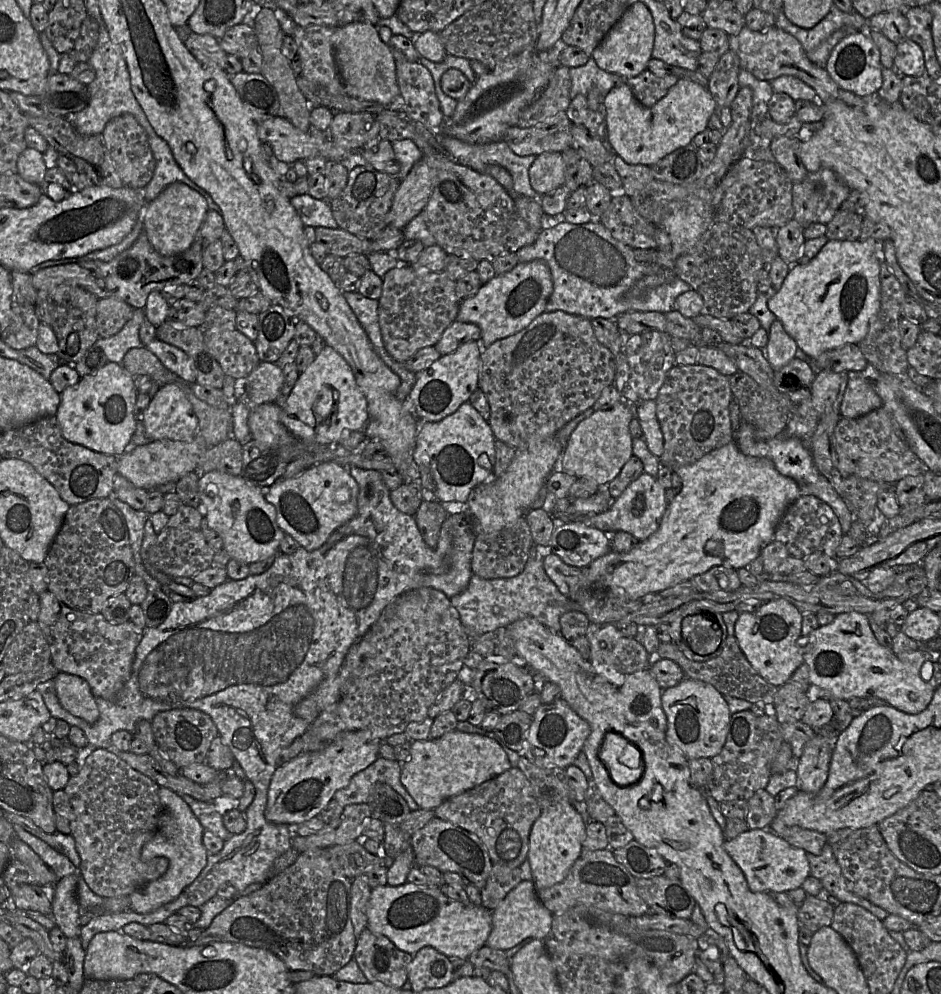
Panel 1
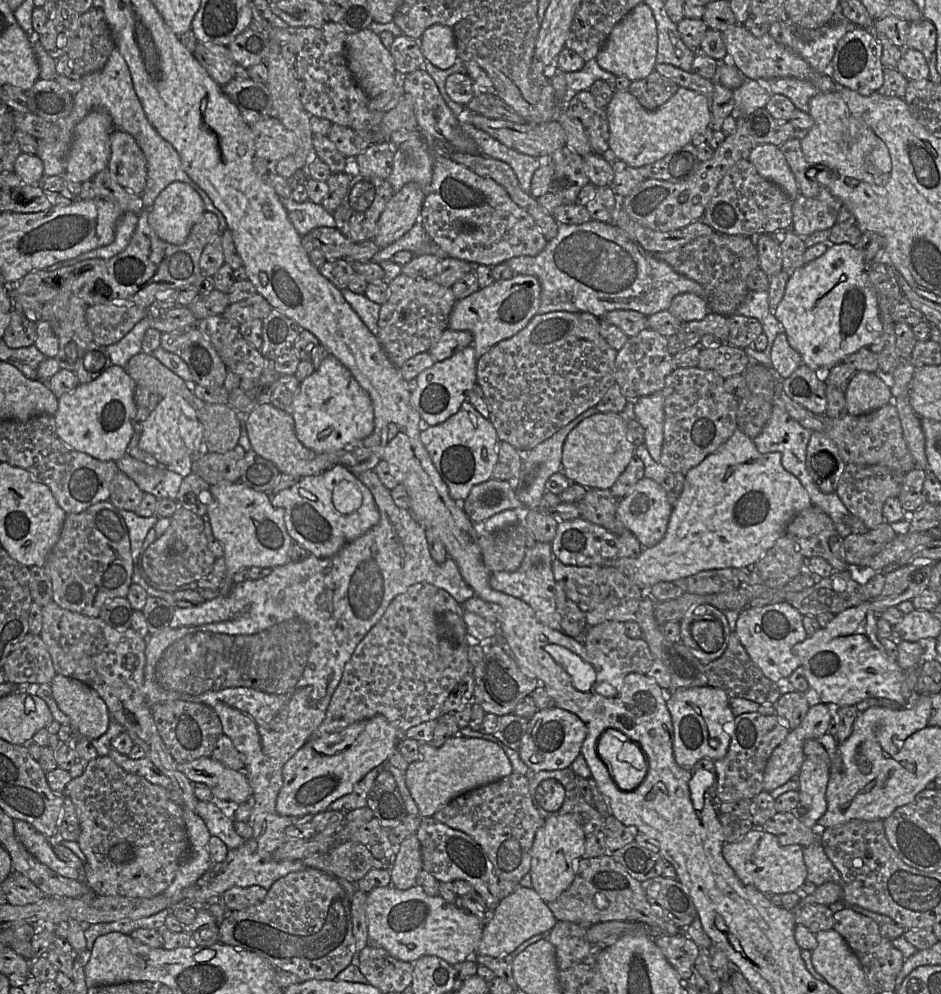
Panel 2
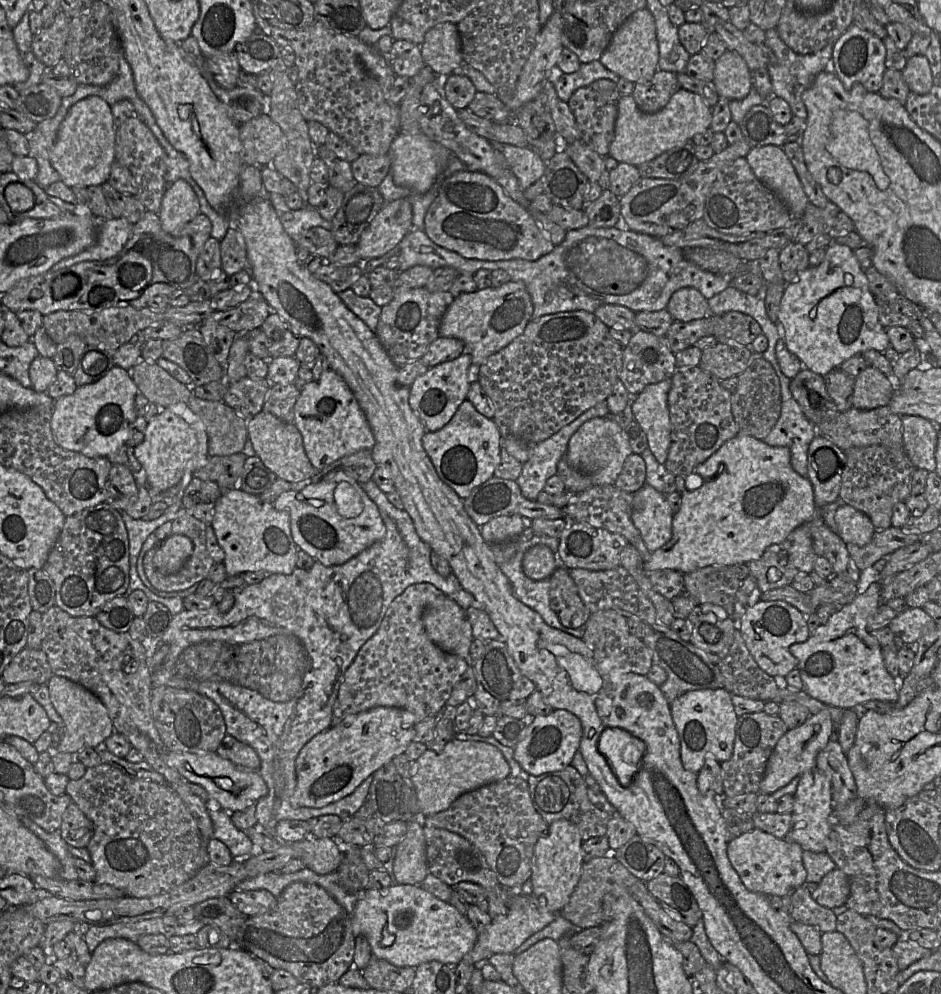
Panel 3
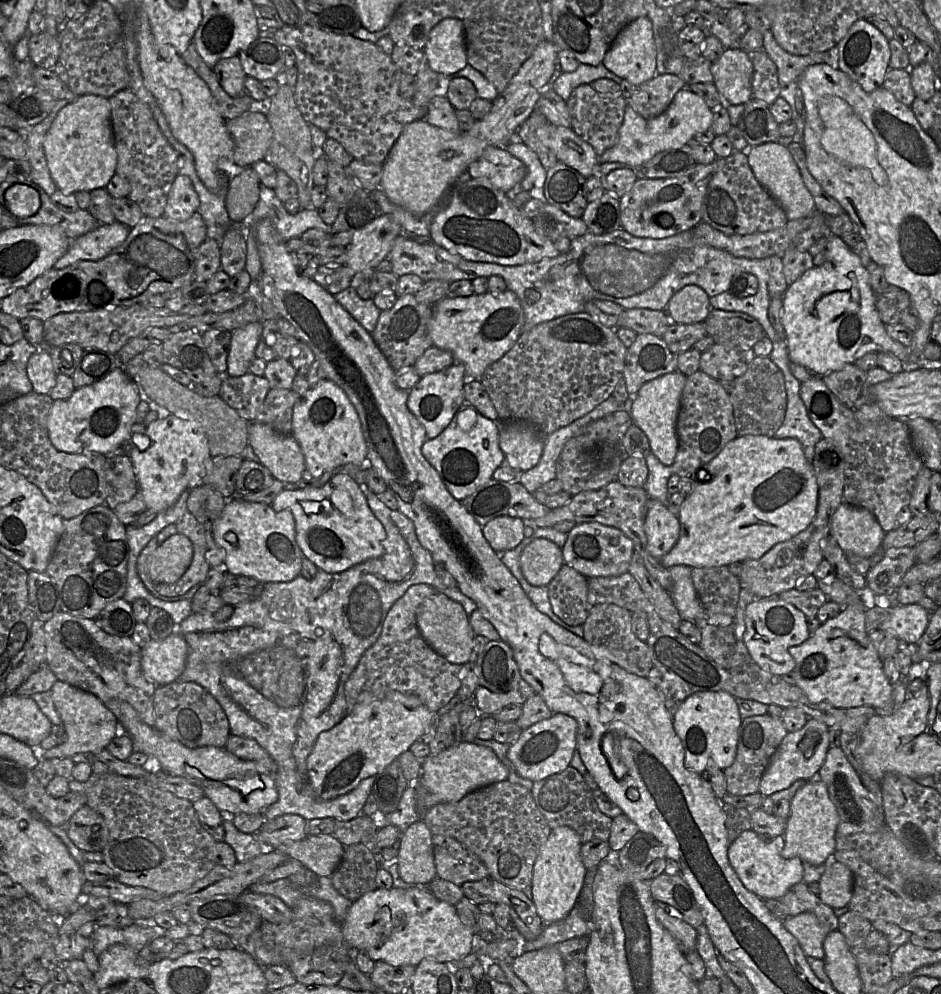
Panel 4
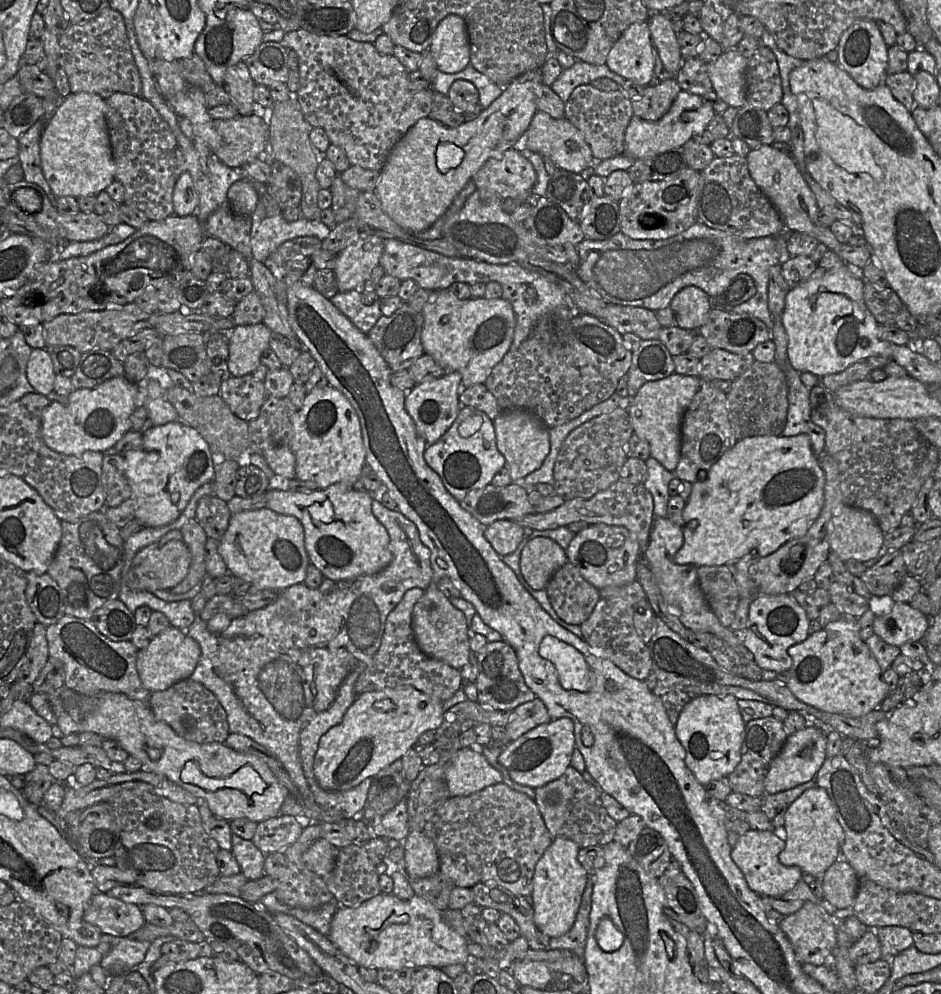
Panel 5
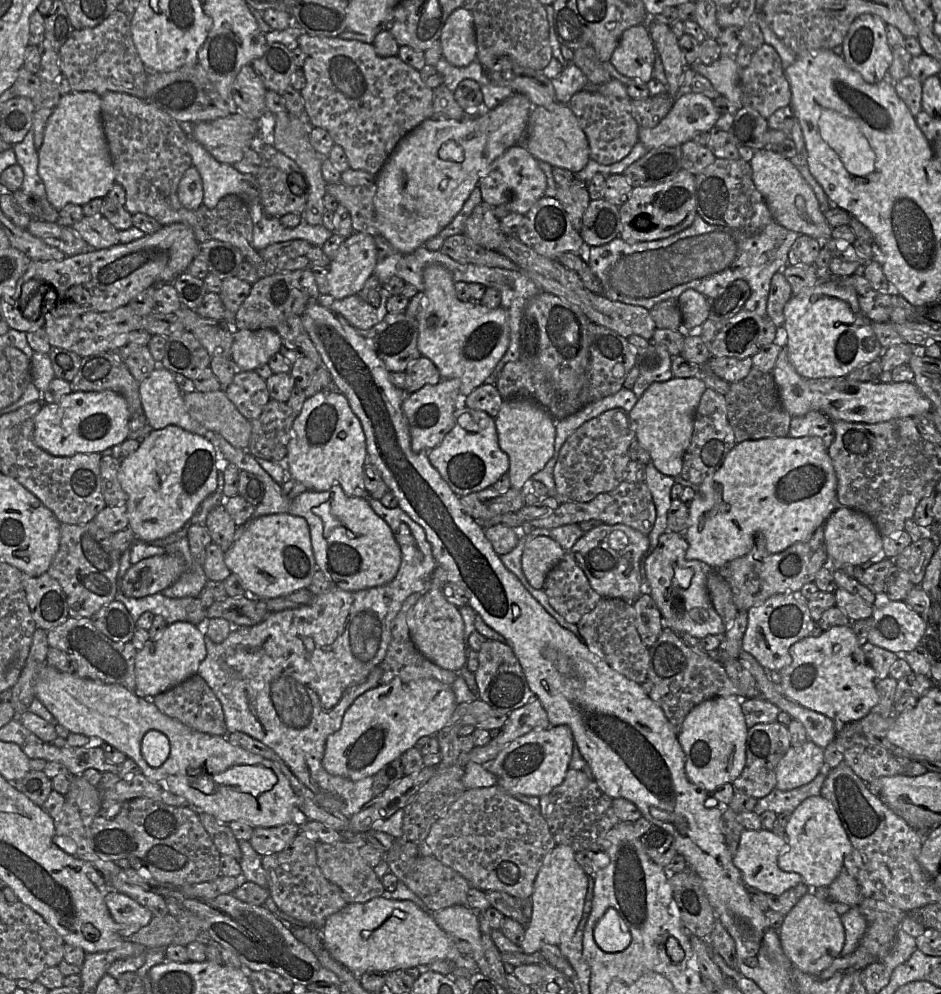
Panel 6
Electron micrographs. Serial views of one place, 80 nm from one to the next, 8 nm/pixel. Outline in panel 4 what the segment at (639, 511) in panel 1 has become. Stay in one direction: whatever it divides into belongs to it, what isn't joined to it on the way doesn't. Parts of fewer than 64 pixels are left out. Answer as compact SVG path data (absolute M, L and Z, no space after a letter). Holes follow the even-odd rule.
M649 499L644 521L647 550L657 560L666 555L677 543L680 524L668 506Z

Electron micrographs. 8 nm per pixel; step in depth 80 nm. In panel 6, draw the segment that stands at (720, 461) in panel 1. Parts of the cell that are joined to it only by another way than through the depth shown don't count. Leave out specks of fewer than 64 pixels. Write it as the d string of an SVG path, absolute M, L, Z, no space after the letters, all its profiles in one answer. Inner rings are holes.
M787 436L736 443L723 464L699 485L688 505L689 525L684 538L689 546L685 557L687 560L701 561L717 570L748 554L759 534L766 540L766 550L776 554L796 542L809 541L816 529L824 525L839 506L837 476L821 438Z

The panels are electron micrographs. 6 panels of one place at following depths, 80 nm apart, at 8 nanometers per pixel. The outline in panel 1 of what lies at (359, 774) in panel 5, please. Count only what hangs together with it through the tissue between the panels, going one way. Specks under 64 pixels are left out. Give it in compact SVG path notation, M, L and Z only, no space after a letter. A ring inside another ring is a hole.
M345 731L317 751L302 752L289 762L277 767L268 789L265 818L276 824L300 824L315 817L334 798L334 793L349 785L351 778L367 768L379 756L379 747L383 740L373 738L370 731Z

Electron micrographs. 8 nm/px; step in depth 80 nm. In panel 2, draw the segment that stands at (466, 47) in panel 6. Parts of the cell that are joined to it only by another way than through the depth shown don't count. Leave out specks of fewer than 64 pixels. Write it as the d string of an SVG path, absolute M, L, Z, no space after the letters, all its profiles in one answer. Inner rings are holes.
M430 26L423 32L419 47L425 60L441 70L450 68L458 60L452 27Z

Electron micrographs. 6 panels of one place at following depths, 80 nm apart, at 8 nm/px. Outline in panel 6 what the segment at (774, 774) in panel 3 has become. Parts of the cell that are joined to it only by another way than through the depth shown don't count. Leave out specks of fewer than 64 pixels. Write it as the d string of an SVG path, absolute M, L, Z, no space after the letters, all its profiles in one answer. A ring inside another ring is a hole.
M810 740L800 746L791 746L777 765L775 788L787 791L803 786L811 782L825 768L823 748Z

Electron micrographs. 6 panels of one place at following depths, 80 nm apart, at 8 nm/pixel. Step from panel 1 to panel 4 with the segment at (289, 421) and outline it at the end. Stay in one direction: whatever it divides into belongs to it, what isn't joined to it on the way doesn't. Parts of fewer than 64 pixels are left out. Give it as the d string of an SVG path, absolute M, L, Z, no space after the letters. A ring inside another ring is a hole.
M324 379L315 387L310 388L294 406L292 435L299 443L304 455L308 476L320 478L324 473L346 464L367 466L367 445L358 413L344 390L329 379Z

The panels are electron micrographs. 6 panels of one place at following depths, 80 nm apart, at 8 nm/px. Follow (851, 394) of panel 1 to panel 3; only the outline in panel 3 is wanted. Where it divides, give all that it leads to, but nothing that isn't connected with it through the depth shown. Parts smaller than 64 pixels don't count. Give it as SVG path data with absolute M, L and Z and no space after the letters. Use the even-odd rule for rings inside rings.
M866 367L855 378L853 407L870 410L888 405L897 383L892 373L887 376L874 367Z

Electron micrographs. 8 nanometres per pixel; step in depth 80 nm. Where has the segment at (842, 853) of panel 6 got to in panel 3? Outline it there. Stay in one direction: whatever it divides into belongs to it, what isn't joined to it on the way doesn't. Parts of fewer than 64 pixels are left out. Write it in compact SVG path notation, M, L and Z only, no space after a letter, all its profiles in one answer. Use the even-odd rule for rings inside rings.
M814 768L800 775L794 796L791 828L786 839L801 845L803 851L826 851L826 840L833 821L831 784L827 777Z

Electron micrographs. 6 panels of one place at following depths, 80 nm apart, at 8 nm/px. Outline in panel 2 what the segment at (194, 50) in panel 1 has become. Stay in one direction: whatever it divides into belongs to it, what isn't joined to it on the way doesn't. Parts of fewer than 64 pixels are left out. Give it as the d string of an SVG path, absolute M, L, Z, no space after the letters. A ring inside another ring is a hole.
M198 42L193 55L218 85L226 85L235 78L236 62L227 46Z

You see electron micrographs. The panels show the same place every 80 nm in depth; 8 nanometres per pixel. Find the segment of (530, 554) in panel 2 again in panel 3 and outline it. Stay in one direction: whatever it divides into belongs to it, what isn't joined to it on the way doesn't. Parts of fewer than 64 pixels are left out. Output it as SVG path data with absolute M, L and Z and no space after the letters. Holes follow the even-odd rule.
M534 534L529 540L521 537L517 539L517 550L514 556L500 565L501 571L508 578L513 593L518 600L536 611L550 627L563 631L577 638L583 638L586 631L585 624L580 628L565 627L550 606L550 579L532 580L523 572L522 560L525 552L531 547L543 544L548 546L558 558L559 539L546 535Z

